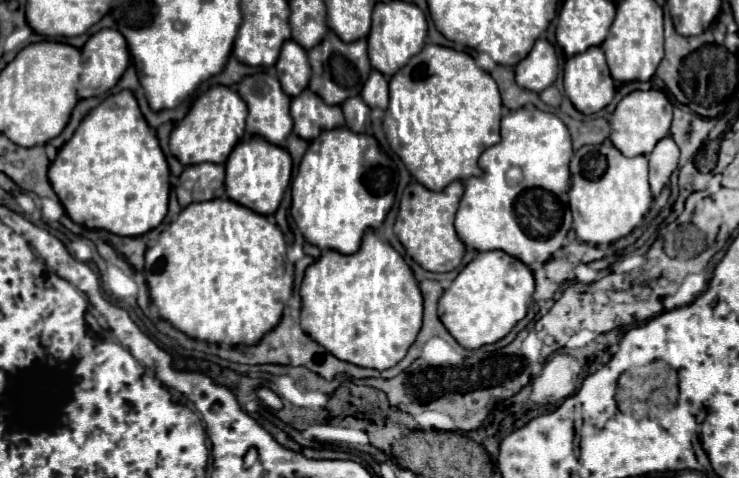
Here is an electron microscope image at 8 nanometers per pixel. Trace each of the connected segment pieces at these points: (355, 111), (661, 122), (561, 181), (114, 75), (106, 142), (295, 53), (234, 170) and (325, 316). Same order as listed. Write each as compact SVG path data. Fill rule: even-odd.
M360 96L348 98L348 100L342 104L342 112L344 112L344 118L346 118L346 126L352 128L352 132L362 132L362 130L364 130L366 122L368 122L370 108L362 102Z
M654 88L648 92L636 90L618 102L610 116L610 140L624 156L646 156L662 138L668 136L672 119L673 105L663 91Z
M520 108L508 112L502 118L502 140L490 148L486 148L478 160L484 176L472 176L464 182L464 196L460 208L456 212L454 226L458 238L478 250L502 250L522 264L530 266L534 262L546 262L562 248L566 234L572 228L572 212L568 206L568 188L570 188L570 160L574 156L572 138L566 124L550 112L542 112L538 108ZM516 166L522 170L520 182L508 182L506 172Z
M112 28L96 32L82 48L82 62L84 68L78 82L78 96L102 96L116 86L130 64L130 52L124 36Z
M130 90L108 96L82 120L72 140L60 148L56 160L52 162L48 170L48 180L72 222L86 228L106 230L116 236L142 236L156 228L168 212L170 170L160 150L158 138L152 130L148 130L148 124L140 114L138 102Z
M294 40L284 42L284 48L276 62L276 72L284 92L288 92L290 98L298 96L308 86L312 72L306 50L300 48L300 44L296 44Z
M254 136L246 142L244 140L238 142L226 160L226 194L230 200L262 216L268 216L276 212L284 196L284 190L290 184L290 176L292 176L292 158L288 150L270 144L260 136Z
M372 230L366 232L356 254L346 256L336 250L326 250L312 266L308 266L300 286L300 296L302 330L328 352L332 352L338 360L362 368L386 370L398 364L406 356L422 326L422 294L412 270L408 268L404 258L388 242L382 242Z

